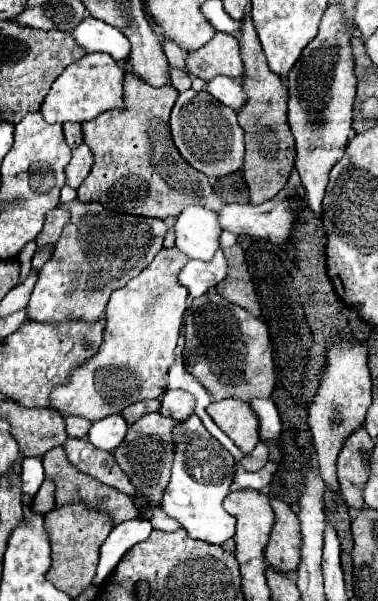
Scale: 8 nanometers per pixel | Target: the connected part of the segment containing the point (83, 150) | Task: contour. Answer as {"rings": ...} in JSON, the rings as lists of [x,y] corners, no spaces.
{"rings":[[[81,142],[77,148],[73,148],[73,158],[65,170],[67,184],[77,190],[83,184],[83,180],[89,176],[93,164],[95,164],[95,158],[91,148],[85,142]]]}

